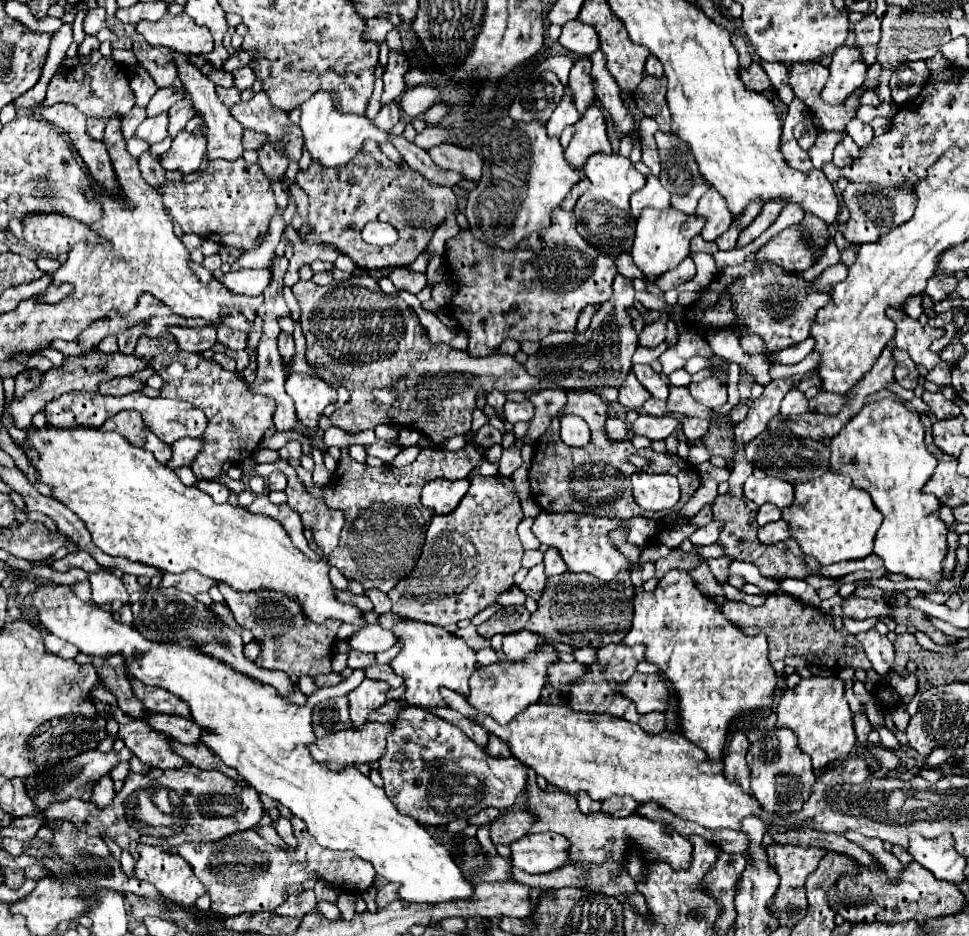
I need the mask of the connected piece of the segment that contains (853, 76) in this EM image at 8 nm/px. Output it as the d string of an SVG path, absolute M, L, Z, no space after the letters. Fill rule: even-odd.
M842 46L832 54L830 78L822 90L822 100L828 104L840 104L856 88L862 86L866 76L866 62L862 60L858 48Z

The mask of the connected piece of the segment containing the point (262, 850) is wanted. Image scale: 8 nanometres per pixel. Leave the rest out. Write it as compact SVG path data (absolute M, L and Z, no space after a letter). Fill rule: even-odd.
M292 816L290 822L294 826L294 836L298 840L298 844L292 848L292 854L288 854L284 848L276 844L268 844L252 828L234 832L210 844L186 842L168 848L168 852L182 856L192 866L196 878L204 884L206 892L212 898L212 910L222 916L274 910L288 898L286 888L290 884L304 884L312 878L324 880L340 888L352 888L358 892L364 892L372 886L376 872L368 862L350 852L320 848L316 840L308 836L308 832L300 830L300 820L296 816Z

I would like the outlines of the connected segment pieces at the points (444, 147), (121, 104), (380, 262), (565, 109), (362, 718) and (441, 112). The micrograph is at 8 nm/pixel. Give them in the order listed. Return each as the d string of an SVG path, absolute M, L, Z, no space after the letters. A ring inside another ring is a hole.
M438 144L428 154L440 168L454 170L472 182L480 180L482 160L476 152L466 150L466 148L458 148L454 144Z
M90 52L90 56L76 56L72 60L64 58L60 70L52 76L44 104L50 106L58 102L74 104L80 112L84 112L88 118L88 136L94 140L102 140L108 118L114 114L130 112L130 108L136 104L136 98L130 88L128 68L110 58L104 58L100 52Z
M368 140L362 146L362 152L358 156L354 156L354 160L350 160L350 164L346 164L344 168L322 168L322 164L310 164L306 170L300 170L296 174L296 182L300 184L300 188L308 194L310 200L310 212L308 212L308 232L304 242L306 244L328 244L334 246L340 254L350 256L350 260L362 268L362 270L380 270L386 266L406 266L412 264L428 246L430 236L434 234L434 230L438 228L438 224L450 216L456 214L458 204L456 204L456 196L450 188L432 188L428 184L426 178L422 178L418 172L410 170L406 164L394 164L382 150L378 144L374 144L372 140ZM370 220L380 220L380 222L390 222L400 238L394 246L370 246L362 240L360 232L366 226L366 222Z
M566 86L560 104L556 106L552 118L546 122L546 128L548 128L548 134L550 134L550 136L560 136L560 132L562 132L566 126L576 124L576 122L578 122L578 110L574 108L572 90Z
M364 680L356 690L348 694L350 700L350 720L354 728L360 728L366 722L368 712L386 702L386 692L390 686L380 680Z
M444 103L434 104L421 116L421 118L425 121L427 126L437 125L444 117L446 109L447 107Z

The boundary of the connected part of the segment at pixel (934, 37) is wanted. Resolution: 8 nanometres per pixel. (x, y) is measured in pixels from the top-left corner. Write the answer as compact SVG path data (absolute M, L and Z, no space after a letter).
M912 4L906 10L898 8L898 6L888 6L884 20L882 20L882 40L878 44L878 58L876 58L882 64L880 84L876 88L878 98L886 104L892 102L888 80L900 62L904 62L904 60L928 60L936 52L940 52L942 44L946 44L948 40L950 40L950 30L948 30L946 18L942 16L940 6L936 6L936 4Z

